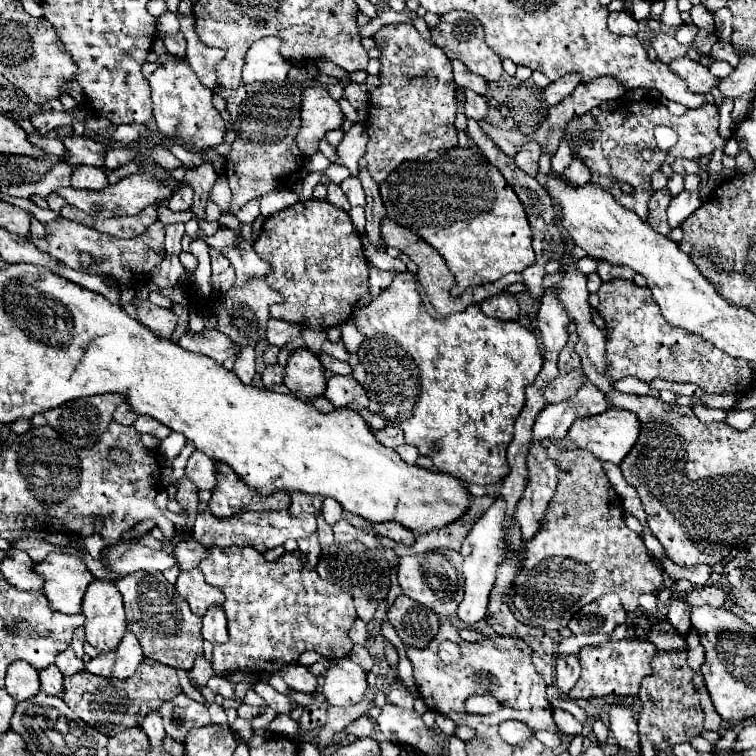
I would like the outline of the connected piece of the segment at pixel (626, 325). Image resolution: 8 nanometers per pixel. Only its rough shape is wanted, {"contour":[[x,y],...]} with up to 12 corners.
{"contour":[[648,287],[598,289],[608,377],[744,395],[748,361],[670,325]]}

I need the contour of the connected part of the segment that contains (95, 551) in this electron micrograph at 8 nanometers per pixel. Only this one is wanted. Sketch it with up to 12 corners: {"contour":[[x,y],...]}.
{"contour":[[96,533],[84,539],[71,535],[70,540],[82,543],[97,560],[110,547]]}

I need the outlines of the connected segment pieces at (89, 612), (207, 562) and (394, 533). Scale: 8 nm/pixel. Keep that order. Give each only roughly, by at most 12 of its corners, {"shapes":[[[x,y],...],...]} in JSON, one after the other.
{"shapes":[[[96,579],[82,603],[86,641],[100,653],[128,631],[122,595]],[[252,547],[200,563],[226,595],[214,671],[348,657],[352,595]],[[394,521],[376,523],[382,537],[412,547],[416,541],[410,529]]]}

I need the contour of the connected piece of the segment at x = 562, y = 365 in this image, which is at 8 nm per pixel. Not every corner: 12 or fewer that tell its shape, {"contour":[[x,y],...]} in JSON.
{"contour":[[570,345],[558,355],[558,377],[546,401],[560,403],[584,383],[580,357]]}

